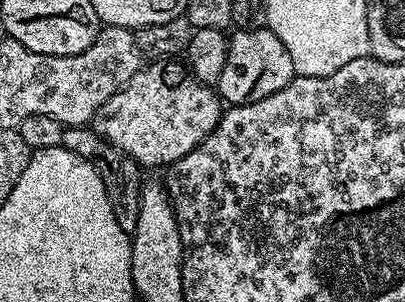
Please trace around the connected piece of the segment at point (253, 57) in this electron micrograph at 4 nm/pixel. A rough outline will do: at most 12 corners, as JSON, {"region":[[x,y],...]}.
{"region":[[269,28],[229,37],[217,92],[228,106],[257,103],[296,77]]}

